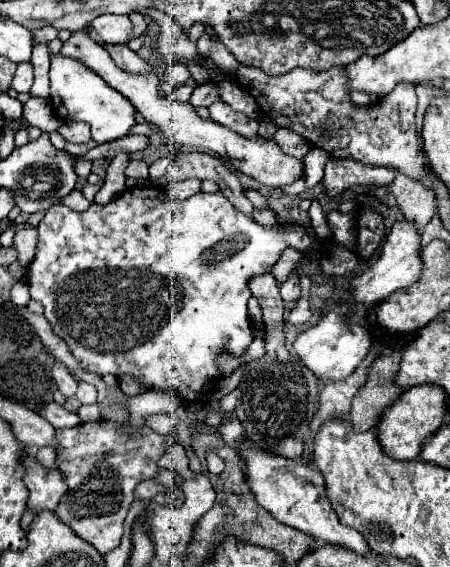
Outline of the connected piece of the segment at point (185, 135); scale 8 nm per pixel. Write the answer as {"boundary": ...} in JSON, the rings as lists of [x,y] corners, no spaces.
{"boundary":[[[86,29],[72,33],[72,37],[62,45],[60,55],[76,59],[76,61],[84,61],[86,67],[90,67],[96,75],[100,75],[112,89],[120,91],[126,99],[130,99],[130,103],[134,103],[134,107],[138,109],[138,113],[158,125],[160,132],[167,139],[169,145],[178,144],[188,147],[204,147],[214,151],[216,155],[220,155],[222,159],[226,159],[234,169],[238,169],[240,173],[268,185],[268,187],[282,187],[282,185],[290,185],[296,179],[300,179],[304,175],[304,163],[302,159],[290,157],[286,153],[282,153],[282,149],[272,141],[272,139],[264,139],[264,137],[242,137],[238,133],[234,133],[232,129],[214,123],[212,119],[202,119],[196,115],[194,107],[190,103],[182,103],[182,101],[174,101],[174,99],[162,99],[158,95],[158,75],[154,71],[148,71],[146,75],[132,75],[124,69],[120,69],[112,57],[108,55],[108,51],[104,51],[104,47],[96,41],[92,41],[86,35]]]}

